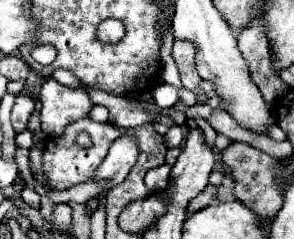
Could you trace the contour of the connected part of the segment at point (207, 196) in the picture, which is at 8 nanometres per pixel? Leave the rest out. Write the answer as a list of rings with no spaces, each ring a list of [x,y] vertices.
[[[209,183],[195,199],[189,201],[189,205],[187,205],[187,217],[191,217],[193,213],[197,213],[199,209],[203,209],[207,205],[213,205],[215,201],[217,201],[217,187]]]

